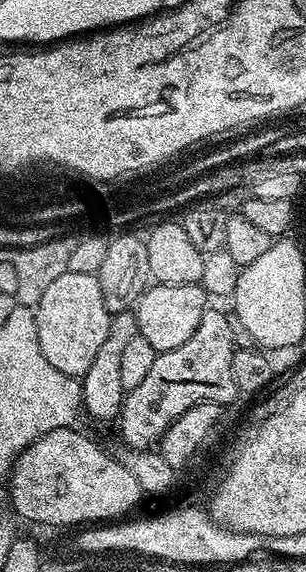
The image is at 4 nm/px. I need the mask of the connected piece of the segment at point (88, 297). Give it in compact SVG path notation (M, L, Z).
M68 271L60 274L60 278L44 290L44 298L36 305L36 326L44 358L48 358L60 374L81 378L88 366L92 366L100 346L104 346L111 319L111 312L104 306L104 294L100 294L97 276Z

